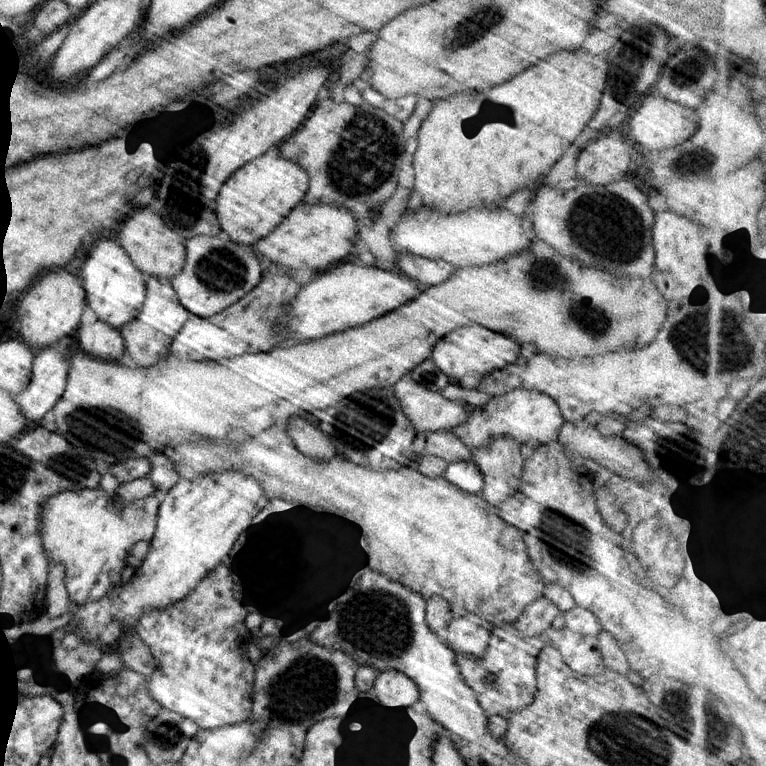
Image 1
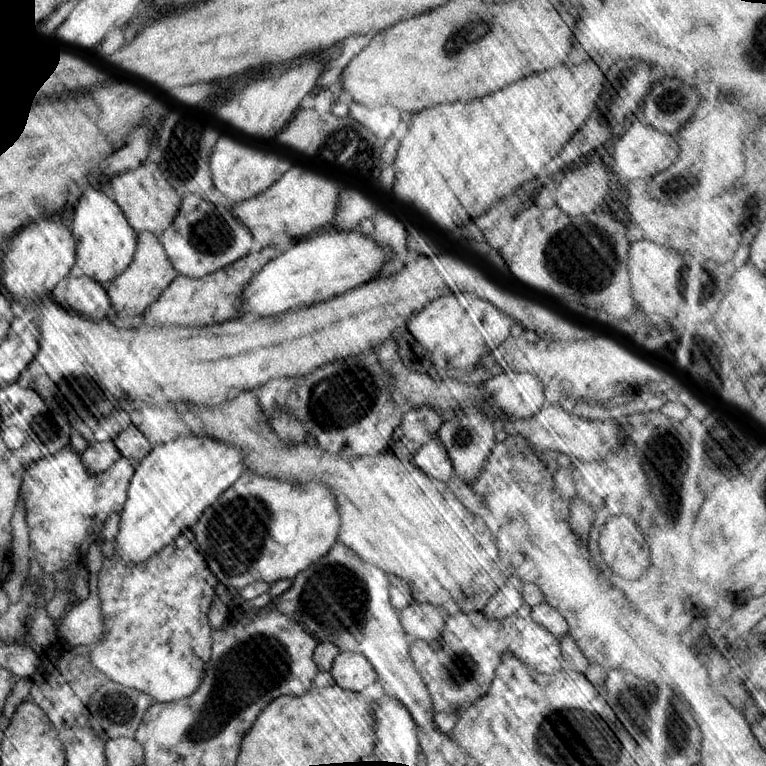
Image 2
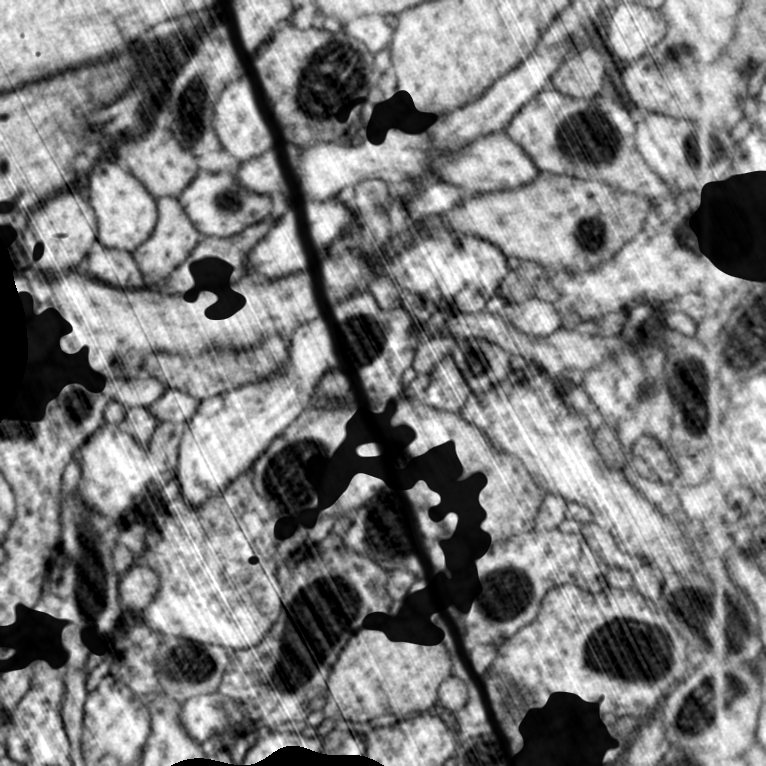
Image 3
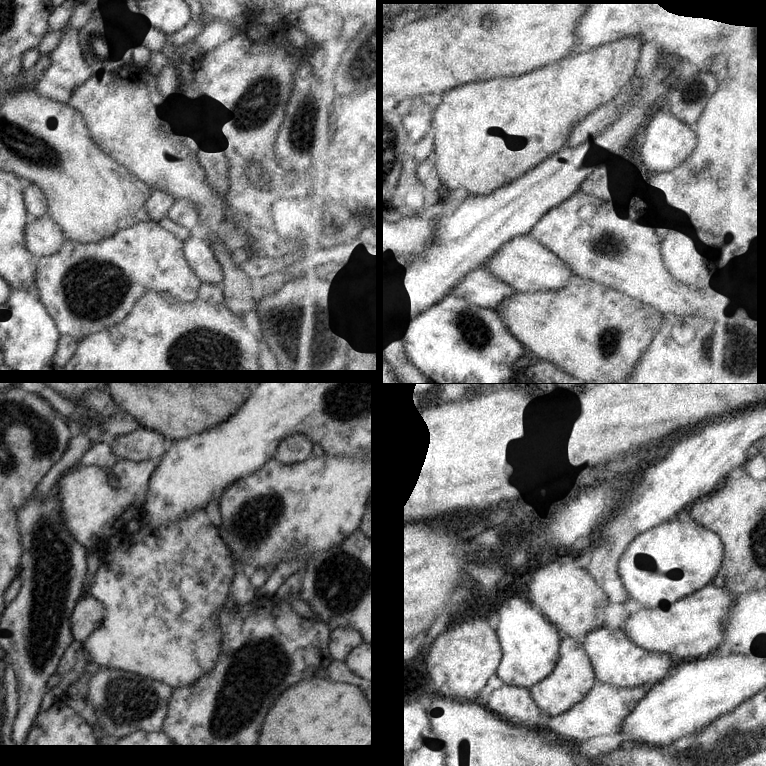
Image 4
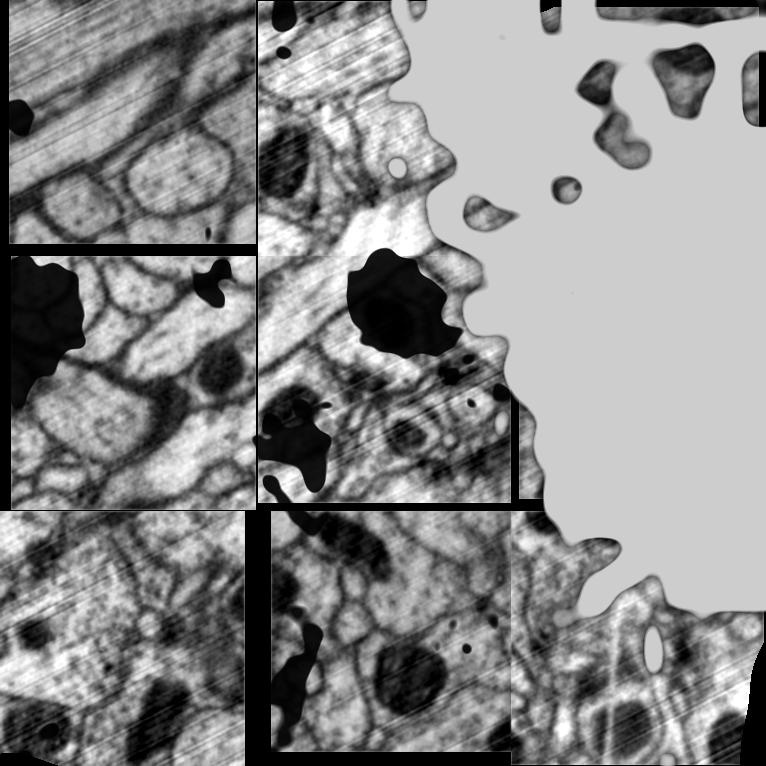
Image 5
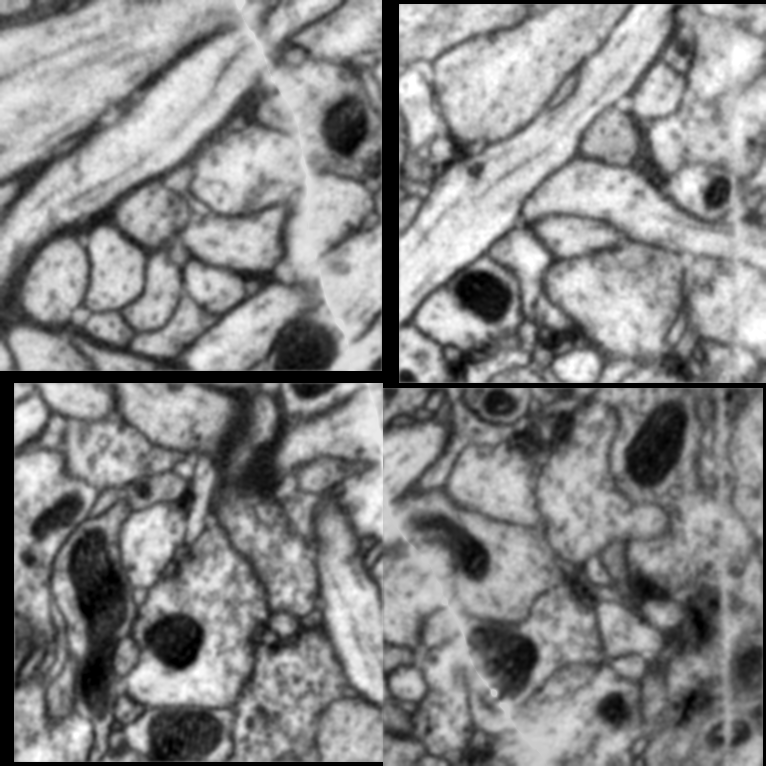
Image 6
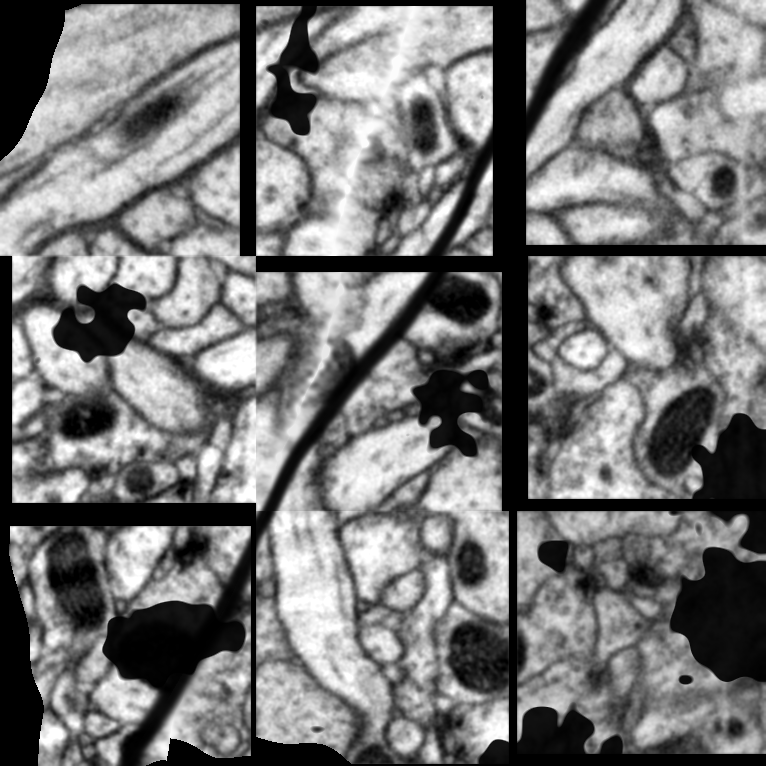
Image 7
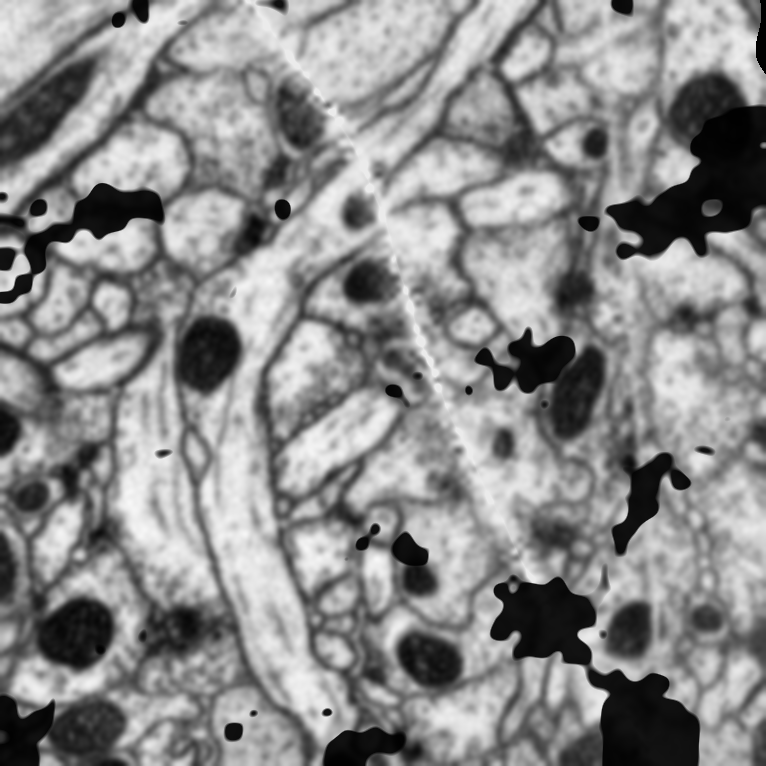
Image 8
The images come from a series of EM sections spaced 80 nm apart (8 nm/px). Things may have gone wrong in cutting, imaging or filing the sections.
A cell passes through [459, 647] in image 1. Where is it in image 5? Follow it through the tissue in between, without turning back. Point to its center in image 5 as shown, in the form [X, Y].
[352, 623]

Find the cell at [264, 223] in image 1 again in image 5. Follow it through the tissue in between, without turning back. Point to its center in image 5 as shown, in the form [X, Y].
[188, 169]

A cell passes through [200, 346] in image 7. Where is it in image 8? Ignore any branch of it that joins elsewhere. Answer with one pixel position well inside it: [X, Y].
[44, 350]

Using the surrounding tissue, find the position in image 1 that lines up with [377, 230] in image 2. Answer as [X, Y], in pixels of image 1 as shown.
[378, 265]

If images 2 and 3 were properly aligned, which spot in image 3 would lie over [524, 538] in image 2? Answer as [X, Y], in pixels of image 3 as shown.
[559, 456]

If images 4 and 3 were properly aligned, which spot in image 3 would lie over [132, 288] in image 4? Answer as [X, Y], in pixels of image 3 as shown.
[537, 592]

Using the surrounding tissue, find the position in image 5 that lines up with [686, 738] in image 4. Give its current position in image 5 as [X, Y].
[202, 363]

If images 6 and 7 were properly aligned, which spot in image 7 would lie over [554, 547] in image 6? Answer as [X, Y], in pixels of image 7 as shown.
[556, 532]

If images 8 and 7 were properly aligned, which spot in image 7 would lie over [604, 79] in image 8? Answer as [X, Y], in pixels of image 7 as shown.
[737, 112]

